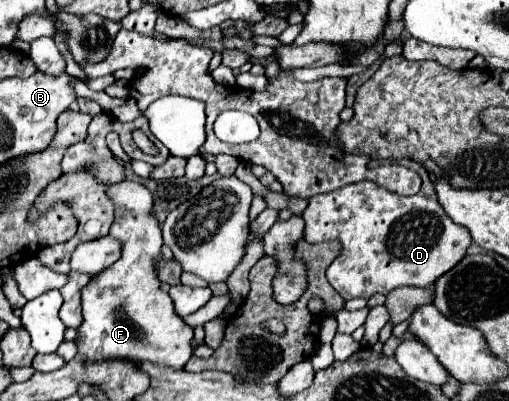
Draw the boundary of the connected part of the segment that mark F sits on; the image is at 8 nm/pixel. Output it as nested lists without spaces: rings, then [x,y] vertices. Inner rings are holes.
[[[120,181],[116,185],[108,185],[108,199],[114,203],[114,223],[110,227],[112,239],[122,243],[122,255],[112,267],[106,267],[98,275],[90,277],[88,285],[80,289],[82,299],[82,325],[76,329],[76,349],[78,355],[84,357],[84,363],[96,363],[106,359],[122,359],[134,363],[160,363],[172,369],[184,369],[188,359],[192,357],[192,327],[184,323],[182,317],[176,315],[174,303],[168,293],[160,289],[156,263],[162,259],[162,233],[160,223],[154,217],[154,201],[152,193],[136,181]]]

